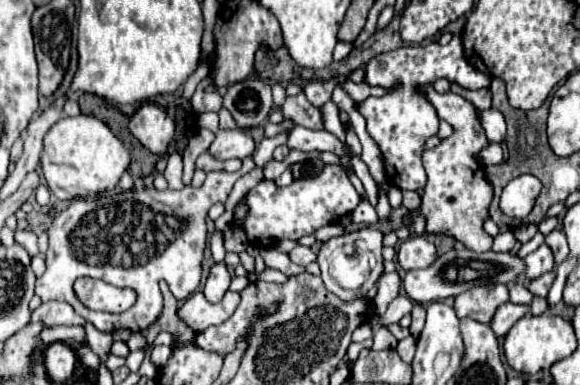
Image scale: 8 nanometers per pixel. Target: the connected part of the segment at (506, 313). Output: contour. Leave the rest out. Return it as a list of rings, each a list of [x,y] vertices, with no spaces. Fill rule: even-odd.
[[[503,303],[497,311],[495,311],[495,315],[493,315],[493,319],[491,319],[491,329],[493,329],[493,333],[497,335],[497,337],[503,337],[509,329],[511,329],[511,325],[517,321],[517,319],[521,319],[521,317],[525,317],[527,313],[529,313],[529,305],[515,305],[515,303]]]

